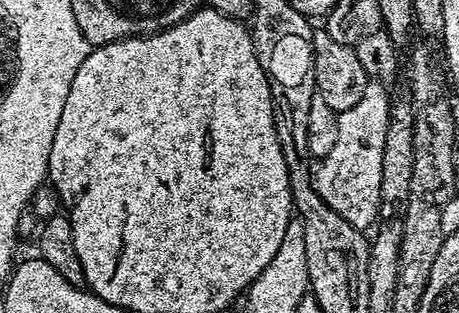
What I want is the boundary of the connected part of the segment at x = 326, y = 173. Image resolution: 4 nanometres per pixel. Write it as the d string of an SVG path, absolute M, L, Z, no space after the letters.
M369 81L362 100L358 100L354 108L339 111L338 140L330 156L322 159L314 170L316 191L325 204L362 231L367 231L377 221L380 212L382 144L386 144L390 105L390 97L384 90L387 89L381 83Z

